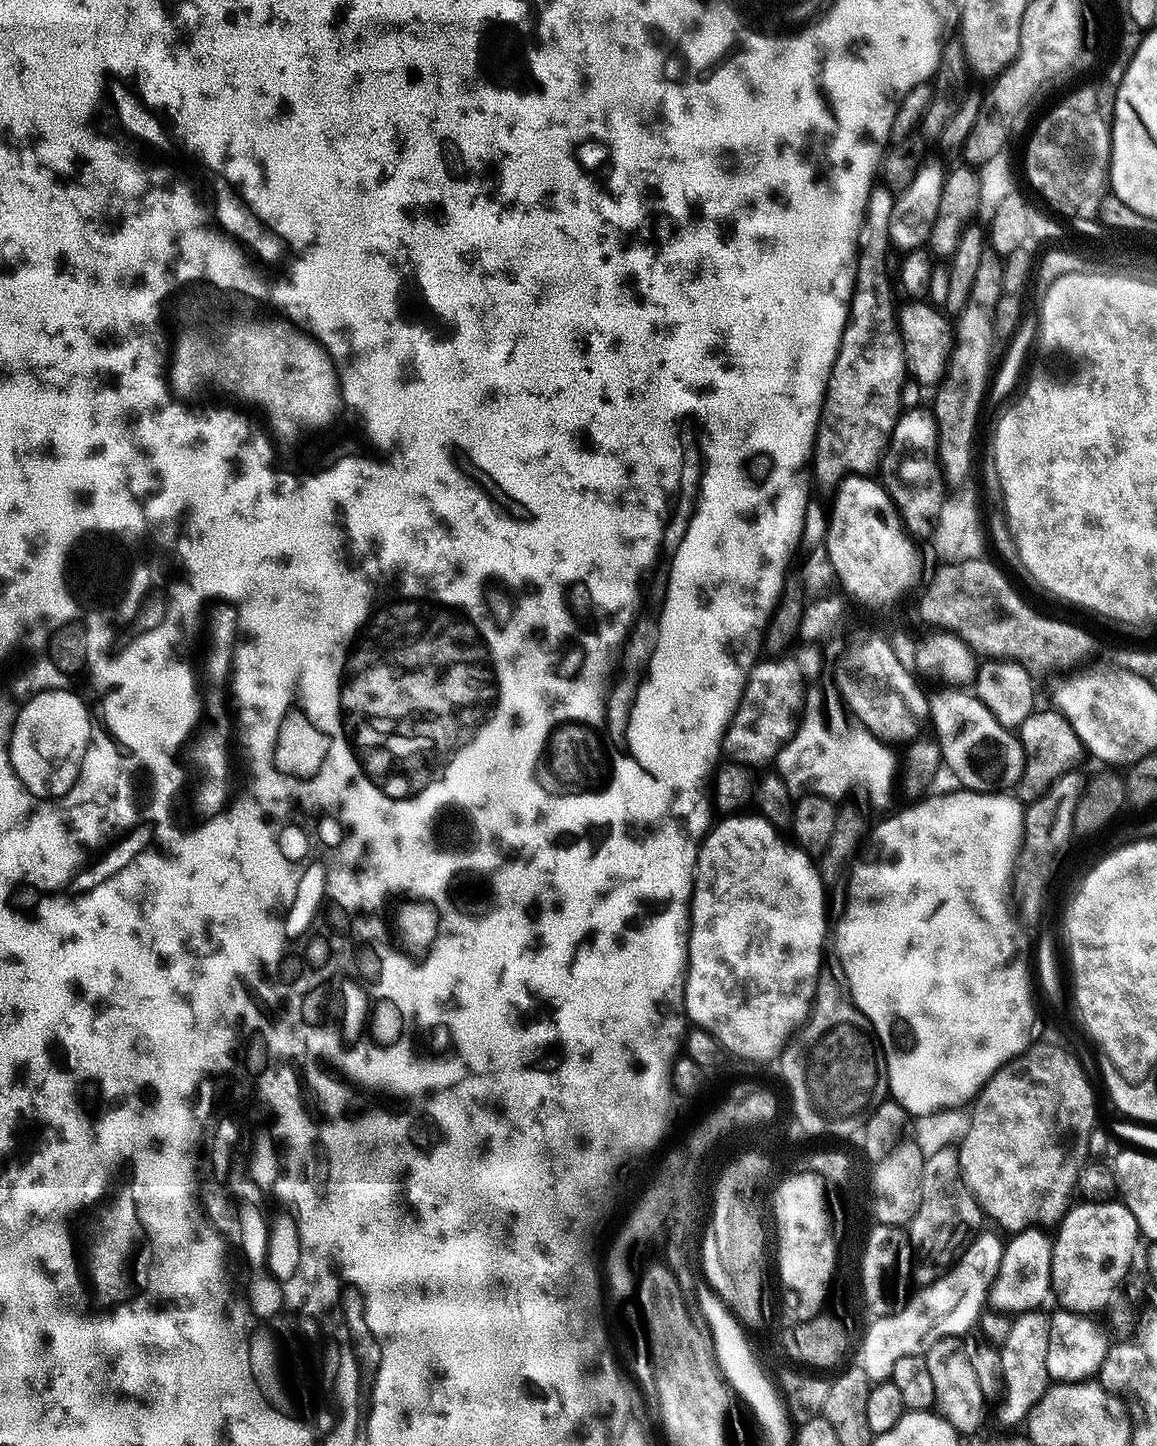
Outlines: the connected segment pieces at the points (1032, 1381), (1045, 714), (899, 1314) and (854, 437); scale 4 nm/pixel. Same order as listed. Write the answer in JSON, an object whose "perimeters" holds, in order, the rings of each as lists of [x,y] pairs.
{"perimeters":[[[[1025,1310],[1009,1323],[1008,1328],[1009,1336],[999,1345],[1004,1390],[996,1416],[1004,1424],[1016,1424],[1019,1420],[1020,1423],[1027,1421],[1029,1410],[1050,1387],[1046,1370],[1046,1346],[1050,1346],[1050,1316],[1047,1311],[1044,1313]]],[[[1052,708],[1033,711],[1020,725],[1018,735],[1024,750],[1024,770],[1016,796],[1021,803],[1029,804],[1037,801],[1062,774],[1073,771],[1079,765],[1084,747],[1068,720]]],[[[988,1231],[973,1236],[956,1263],[933,1284],[917,1287],[903,1308],[899,1308],[893,1316],[881,1316],[871,1321],[873,1324],[864,1332],[858,1360],[858,1367],[868,1375],[869,1381],[887,1381],[898,1358],[924,1356],[934,1346],[934,1342],[963,1337],[963,1332],[979,1321],[988,1299],[988,1290],[1000,1272],[1000,1263],[1006,1258],[1005,1241],[1000,1241],[994,1233]]],[[[880,186],[873,187],[872,190],[872,199],[868,202],[868,210],[866,213],[866,219],[864,225],[860,228],[860,233],[858,234],[858,242],[856,243],[856,285],[854,286],[854,290],[852,291],[852,303],[848,305],[848,324],[844,327],[844,333],[842,334],[842,342],[840,343],[840,349],[838,350],[838,354],[836,355],[836,361],[834,362],[834,366],[832,367],[832,373],[830,374],[830,378],[828,379],[828,389],[824,392],[824,409],[820,412],[820,422],[816,425],[816,442],[812,449],[812,454],[810,457],[811,467],[816,467],[816,480],[820,484],[829,484],[829,486],[835,486],[840,483],[841,480],[844,479],[845,476],[862,476],[865,474],[872,474],[877,471],[878,465],[880,463],[881,456],[884,455],[884,449],[888,447],[888,440],[892,436],[892,431],[894,430],[894,426],[896,425],[896,420],[899,418],[900,413],[902,411],[902,401],[900,399],[900,395],[902,394],[902,390],[904,389],[906,383],[906,365],[904,363],[904,343],[900,341],[900,326],[898,323],[898,308],[897,305],[892,305],[892,282],[894,286],[894,280],[888,277],[888,250],[890,251],[890,239],[889,239],[889,230],[890,230],[890,222],[887,220],[887,217],[891,214],[892,204],[890,200],[887,200],[884,197],[885,189]]]]}

